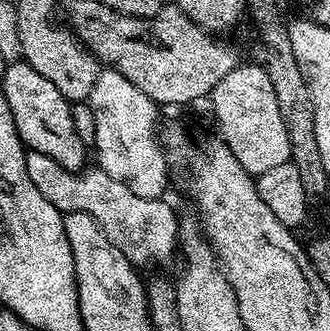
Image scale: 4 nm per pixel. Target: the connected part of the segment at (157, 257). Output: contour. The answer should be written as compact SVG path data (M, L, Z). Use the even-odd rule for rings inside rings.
M28 151L25 163L31 184L35 184L35 188L39 188L39 192L43 192L62 215L87 212L87 216L99 224L103 236L107 236L107 240L111 240L111 244L115 244L115 248L119 248L134 266L144 268L152 262L169 262L175 258L179 250L179 214L165 200L135 196L127 184L119 184L115 176L107 176L107 172L100 168L65 170L43 152Z

